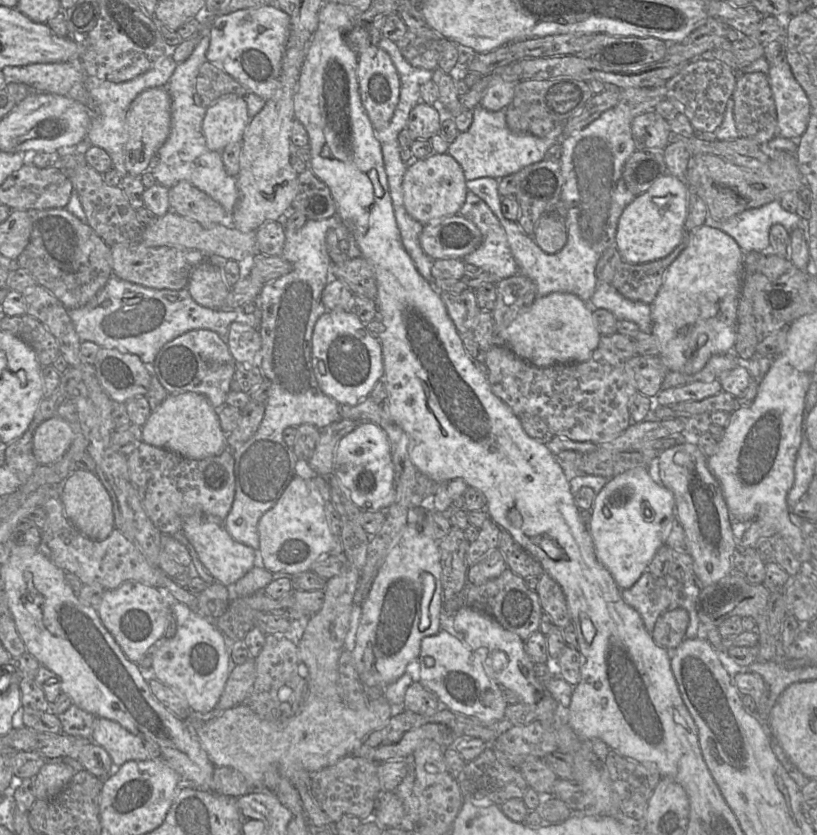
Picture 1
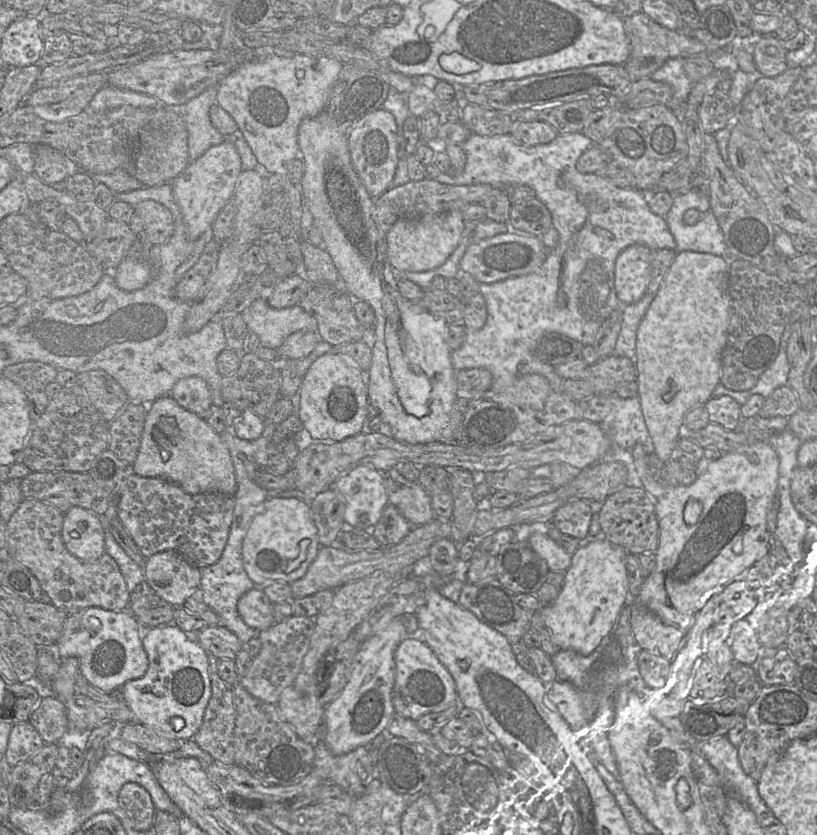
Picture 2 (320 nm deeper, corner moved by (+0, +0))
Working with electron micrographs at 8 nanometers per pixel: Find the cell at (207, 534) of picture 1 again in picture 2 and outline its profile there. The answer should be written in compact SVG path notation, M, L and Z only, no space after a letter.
M254 586L237 602L237 610L243 621L257 631L266 630L276 623L273 604L261 587Z

